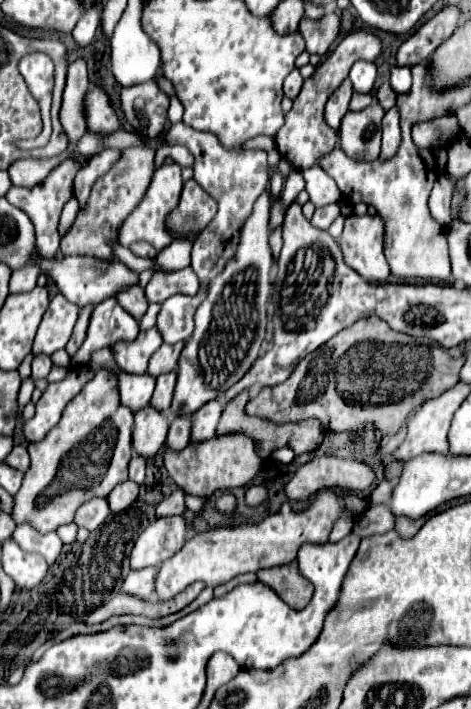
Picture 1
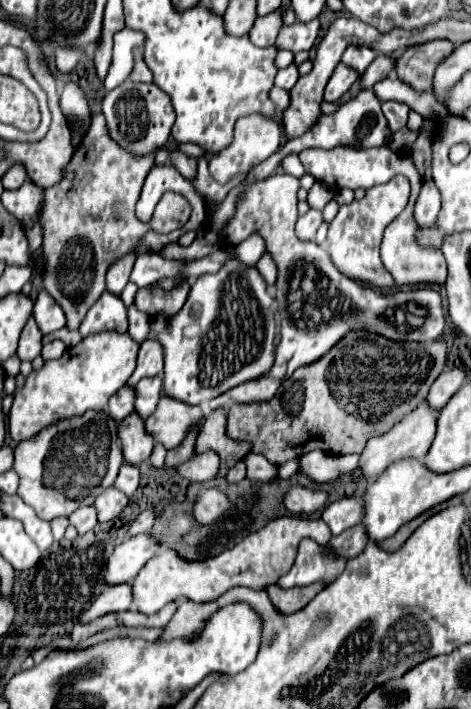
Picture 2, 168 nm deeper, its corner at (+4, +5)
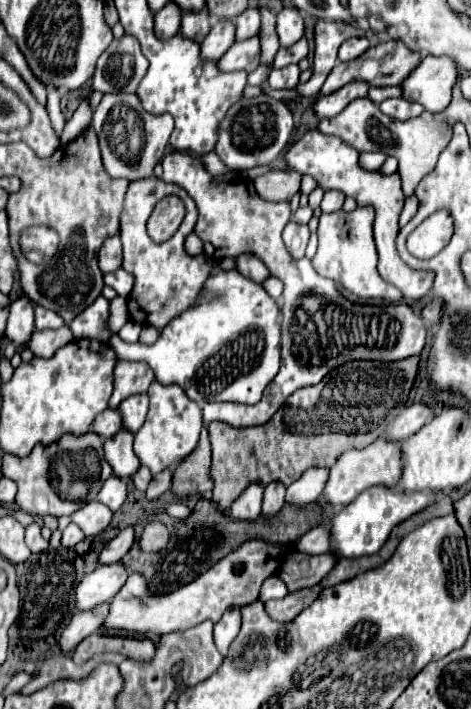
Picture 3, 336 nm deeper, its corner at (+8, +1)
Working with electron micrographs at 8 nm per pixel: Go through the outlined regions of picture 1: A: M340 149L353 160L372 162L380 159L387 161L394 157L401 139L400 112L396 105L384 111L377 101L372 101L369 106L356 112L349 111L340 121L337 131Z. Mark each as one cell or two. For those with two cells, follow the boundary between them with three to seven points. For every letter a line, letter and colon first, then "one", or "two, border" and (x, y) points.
A: two, border (385, 111), (381, 119), (382, 134), (379, 158)

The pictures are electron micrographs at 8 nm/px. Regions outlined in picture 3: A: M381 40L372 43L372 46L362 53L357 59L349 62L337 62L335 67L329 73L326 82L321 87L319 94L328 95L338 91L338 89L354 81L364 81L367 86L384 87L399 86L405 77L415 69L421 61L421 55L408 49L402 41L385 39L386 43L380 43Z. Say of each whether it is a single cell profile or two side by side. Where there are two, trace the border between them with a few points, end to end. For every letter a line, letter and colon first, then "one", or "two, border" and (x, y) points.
A: one

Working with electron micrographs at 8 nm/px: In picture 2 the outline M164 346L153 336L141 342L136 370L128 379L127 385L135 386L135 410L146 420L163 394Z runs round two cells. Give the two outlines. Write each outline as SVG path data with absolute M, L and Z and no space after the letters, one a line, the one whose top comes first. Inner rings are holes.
M148 336L141 342L136 370L128 379L127 385L135 386L144 377L163 376L164 346L153 336Z
M163 376L144 377L135 385L136 403L135 410L146 420L150 416L163 394Z

